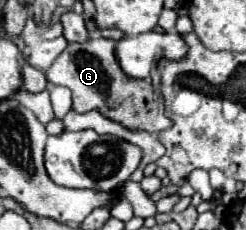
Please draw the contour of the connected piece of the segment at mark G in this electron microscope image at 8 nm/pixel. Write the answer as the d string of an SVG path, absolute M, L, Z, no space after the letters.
M91 38L85 44L69 44L53 66L47 70L47 80L55 86L67 86L73 94L73 110L97 110L105 118L119 122L133 132L161 132L171 128L171 118L165 116L165 98L147 78L131 78L115 60L115 40Z

